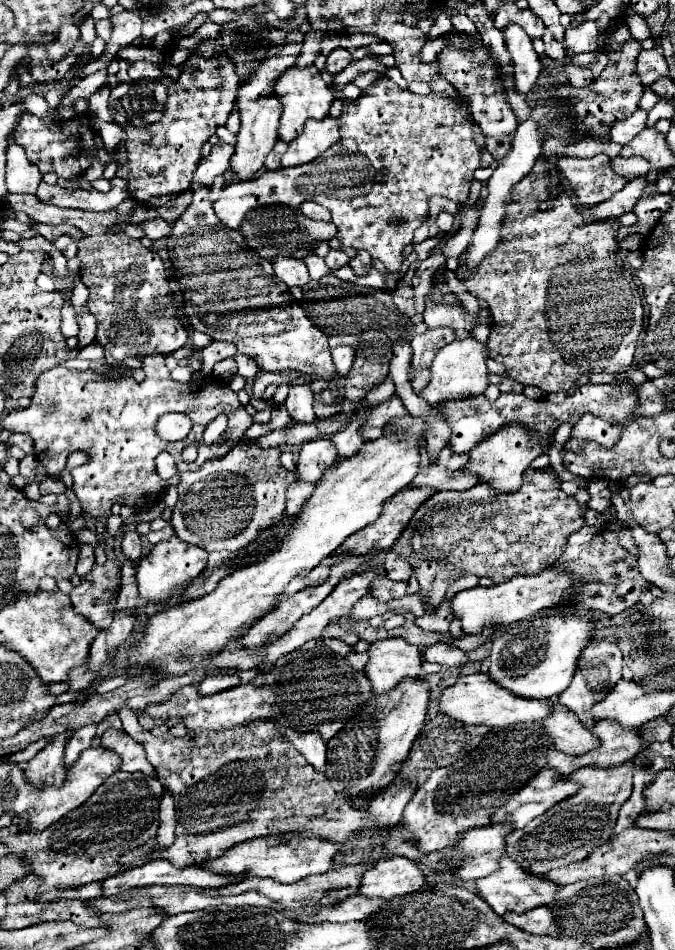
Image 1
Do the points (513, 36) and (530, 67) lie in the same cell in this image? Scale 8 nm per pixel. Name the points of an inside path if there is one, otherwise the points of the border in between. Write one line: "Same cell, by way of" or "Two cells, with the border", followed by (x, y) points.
Same cell, by way of (522, 55)

